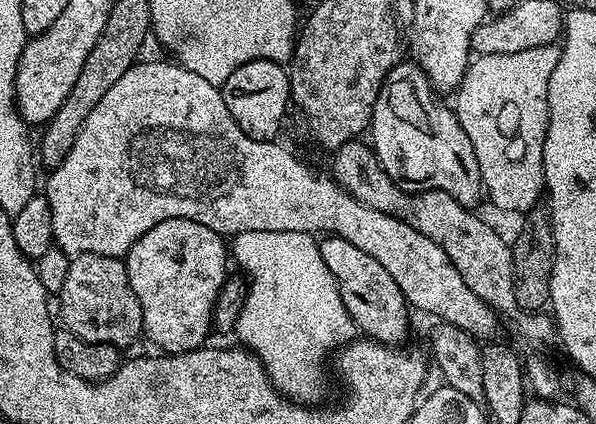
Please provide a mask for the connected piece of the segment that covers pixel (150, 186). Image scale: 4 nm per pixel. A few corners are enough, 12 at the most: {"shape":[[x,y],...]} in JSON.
{"shape":[[141,60],[47,174],[55,248],[123,258],[175,217],[332,234],[413,310],[495,338],[446,251],[224,94]]}

